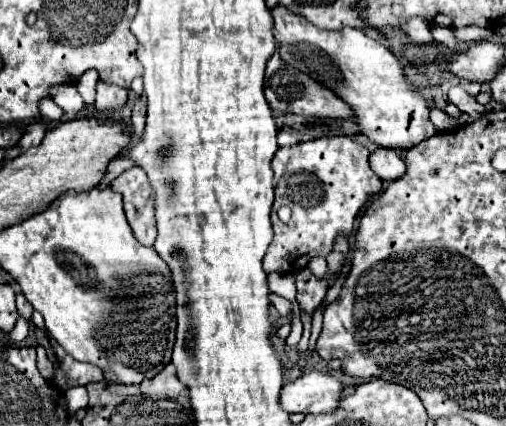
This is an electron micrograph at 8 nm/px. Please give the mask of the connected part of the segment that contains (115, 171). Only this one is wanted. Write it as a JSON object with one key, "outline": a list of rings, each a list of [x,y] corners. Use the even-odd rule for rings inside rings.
{"outline":[[[123,156],[114,159],[108,165],[107,172],[99,186],[105,188],[105,186],[108,186],[119,174],[131,168],[131,166],[135,166],[135,163]]]}

